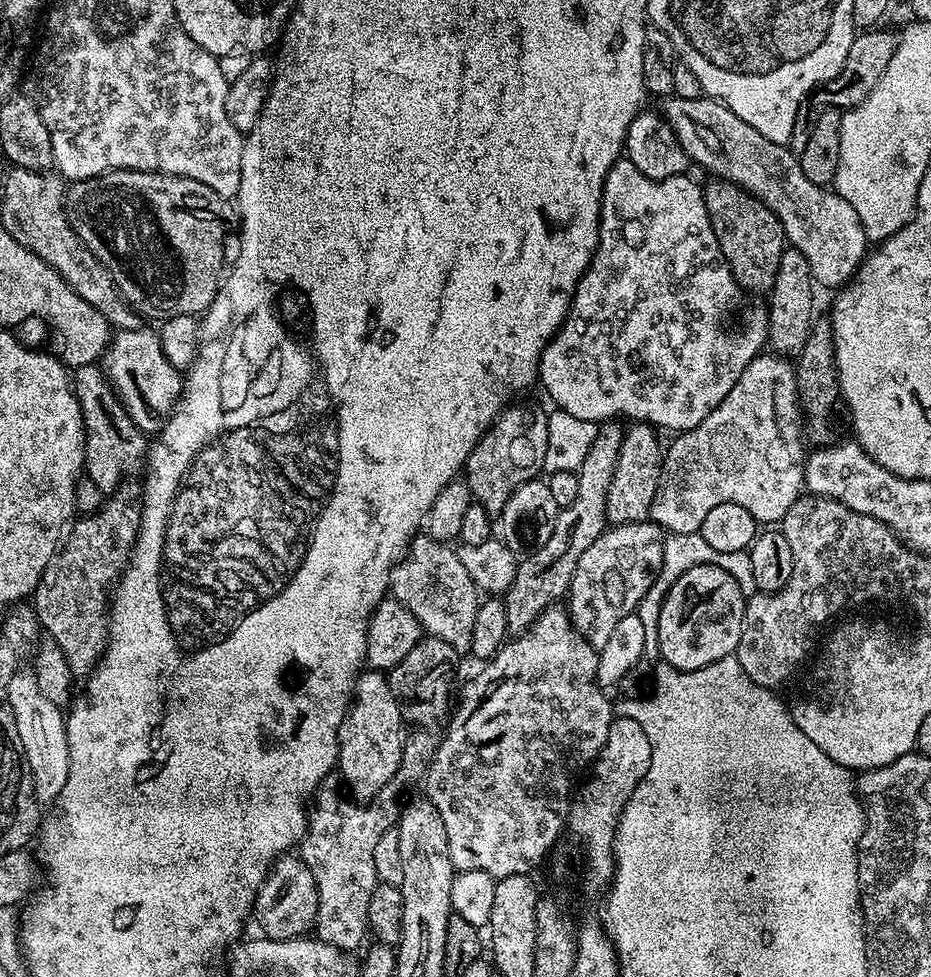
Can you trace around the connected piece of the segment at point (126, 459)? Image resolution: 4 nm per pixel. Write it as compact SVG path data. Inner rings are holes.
M99 363L87 364L81 368L76 368L71 373L72 386L78 398L78 406L82 410L82 422L84 423L84 466L87 479L98 486L98 490L105 494L112 494L121 487L120 484L127 476L136 476L143 473L146 468L146 457L150 447L150 440L145 433L140 431L140 427L132 421L129 412L124 411L119 396L116 395L115 388L112 387L108 373L104 371Z

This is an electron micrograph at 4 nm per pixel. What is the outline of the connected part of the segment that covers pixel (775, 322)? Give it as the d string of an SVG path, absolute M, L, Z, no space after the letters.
M785 247L782 262L778 262L778 274L774 278L774 286L770 289L768 300L768 339L767 347L775 355L785 358L795 358L800 355L802 346L806 346L808 331L814 319L812 313L812 288L814 281L812 271L806 262L806 254L797 248Z

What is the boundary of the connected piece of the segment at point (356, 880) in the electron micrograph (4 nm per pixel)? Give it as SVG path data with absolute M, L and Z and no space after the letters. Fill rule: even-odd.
M412 730L405 735L404 749L402 750L402 762L398 766L398 774L389 782L375 802L368 802L361 806L351 798L343 800L336 788L324 786L315 793L307 813L308 828L304 832L304 838L298 845L300 859L310 866L310 874L314 874L314 882L318 886L318 914L314 925L315 939L326 942L335 948L341 948L344 952L352 954L356 947L363 942L364 936L369 935L368 915L370 914L370 894L374 894L377 886L376 871L374 870L374 850L378 838L386 834L386 830L393 827L399 821L401 801L396 801L403 794L404 788L416 784L425 779L428 767L436 753L438 743L437 733L432 730Z

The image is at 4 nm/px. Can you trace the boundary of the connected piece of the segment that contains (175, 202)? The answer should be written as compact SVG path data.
M118 168L89 180L69 183L64 209L74 234L106 266L125 302L141 317L153 316L156 322L178 314L199 317L214 302L226 272L224 224L232 229L238 224L238 212L231 199L218 195L210 186L202 186L194 178Z

